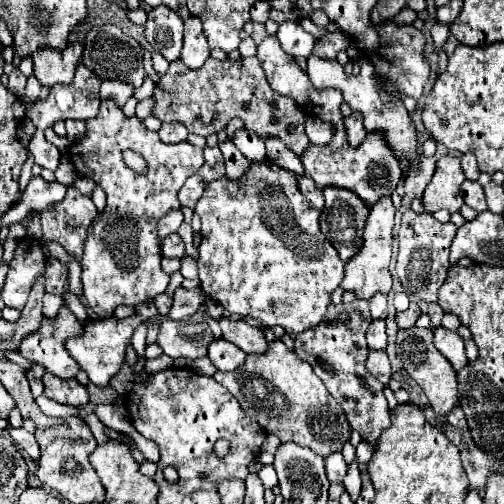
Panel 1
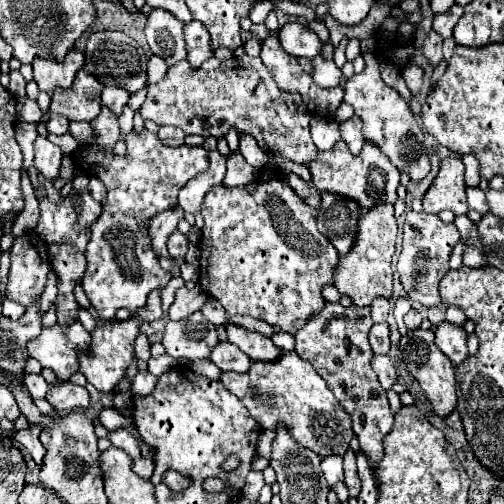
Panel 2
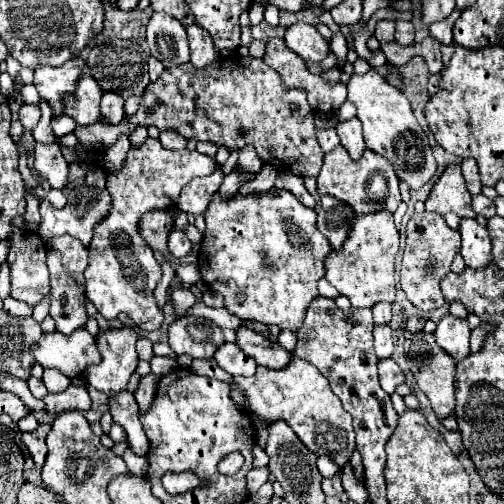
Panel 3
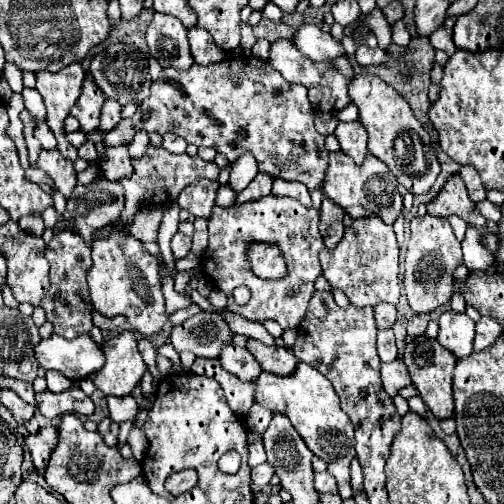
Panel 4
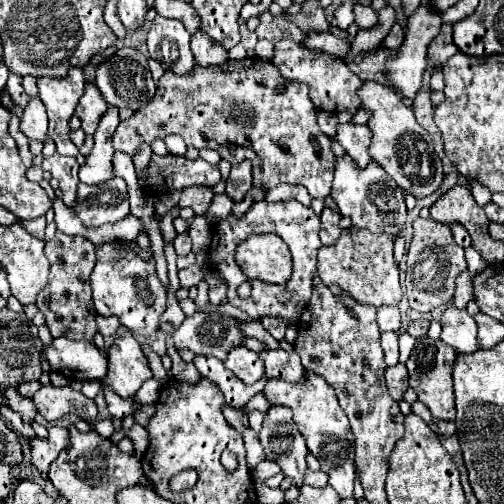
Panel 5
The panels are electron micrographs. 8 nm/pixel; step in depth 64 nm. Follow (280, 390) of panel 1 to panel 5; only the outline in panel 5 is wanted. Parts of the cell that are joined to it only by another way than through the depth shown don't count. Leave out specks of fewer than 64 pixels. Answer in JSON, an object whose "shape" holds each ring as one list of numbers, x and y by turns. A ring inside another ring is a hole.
{"shape":[[306,372,304,380,292,386,284,380,268,378,262,394,272,406,286,406,294,412,292,420,298,426,300,434,304,436,308,450,324,464,324,472,330,478,328,480,330,486,340,494,340,498,350,498,354,488,354,472,356,472,354,448,352,448,354,434,344,410,338,404,338,398,332,386,320,374]]}

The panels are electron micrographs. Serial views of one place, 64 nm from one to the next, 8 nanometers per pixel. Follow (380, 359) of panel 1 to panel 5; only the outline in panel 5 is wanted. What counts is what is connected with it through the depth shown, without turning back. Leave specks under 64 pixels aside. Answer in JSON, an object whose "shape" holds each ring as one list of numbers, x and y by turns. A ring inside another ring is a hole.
{"shape":[[404,364,388,366,384,378,386,378,386,388,388,388,390,396,394,400,400,400,402,394,406,392,406,388,408,388,408,370,406,370,406,366]]}

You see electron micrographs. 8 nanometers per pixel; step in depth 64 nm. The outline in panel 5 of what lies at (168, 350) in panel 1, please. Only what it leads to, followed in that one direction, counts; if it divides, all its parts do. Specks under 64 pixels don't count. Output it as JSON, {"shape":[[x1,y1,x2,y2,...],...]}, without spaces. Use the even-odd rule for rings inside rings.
{"shape":[[196,312,186,318,182,326,174,332,174,346,178,350,192,350,194,354,214,356,224,360,228,348,242,344,242,332,234,318,224,318,218,314]]}

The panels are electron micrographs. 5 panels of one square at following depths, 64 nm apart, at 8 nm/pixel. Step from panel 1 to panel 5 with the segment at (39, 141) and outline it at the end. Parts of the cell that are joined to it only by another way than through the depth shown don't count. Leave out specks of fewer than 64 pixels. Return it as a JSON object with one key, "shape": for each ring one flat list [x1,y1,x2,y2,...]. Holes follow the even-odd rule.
{"shape":[[48,156,42,160,42,170,46,170,52,178,58,180,62,190,62,200,66,206,72,206,76,200,76,186,78,186,78,162,76,158,68,156]]}

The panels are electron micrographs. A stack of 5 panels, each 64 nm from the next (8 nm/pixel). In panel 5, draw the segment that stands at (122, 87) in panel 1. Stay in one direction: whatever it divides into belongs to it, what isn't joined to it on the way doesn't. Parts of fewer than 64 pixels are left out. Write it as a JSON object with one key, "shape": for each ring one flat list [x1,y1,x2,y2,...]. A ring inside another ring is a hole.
{"shape":[[110,106,102,116,98,130,94,134,94,148,86,158,86,164,80,166,80,182,84,184,100,184,112,178,112,132,120,124,118,108]]}

